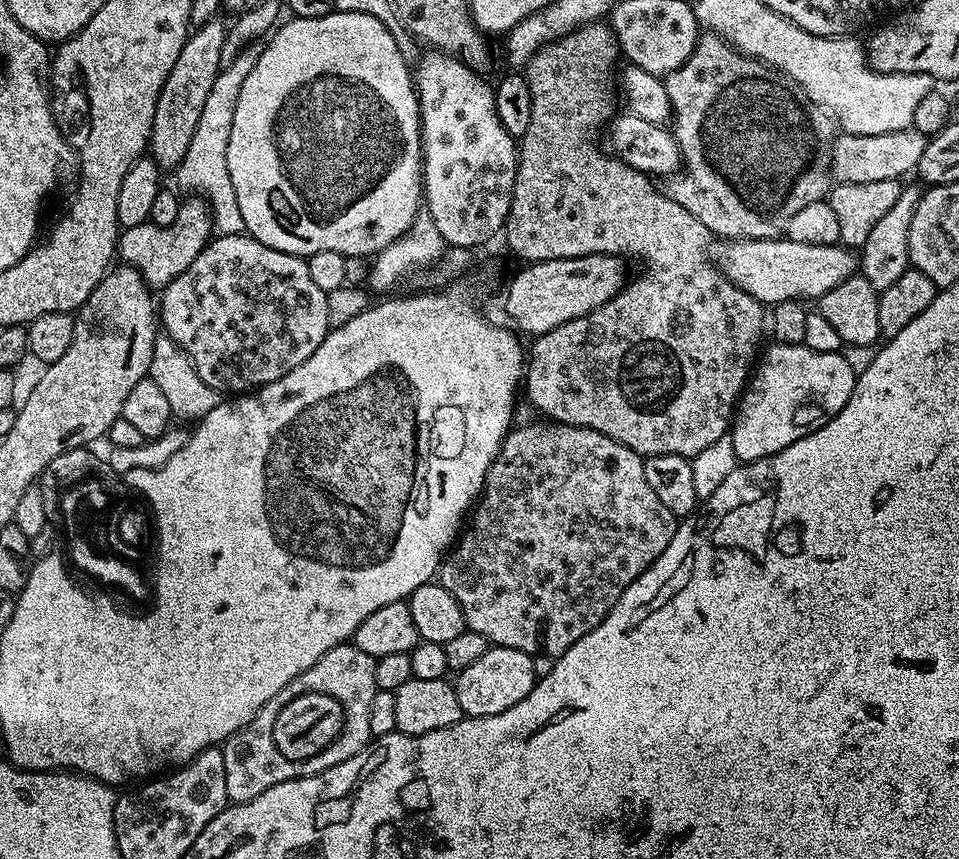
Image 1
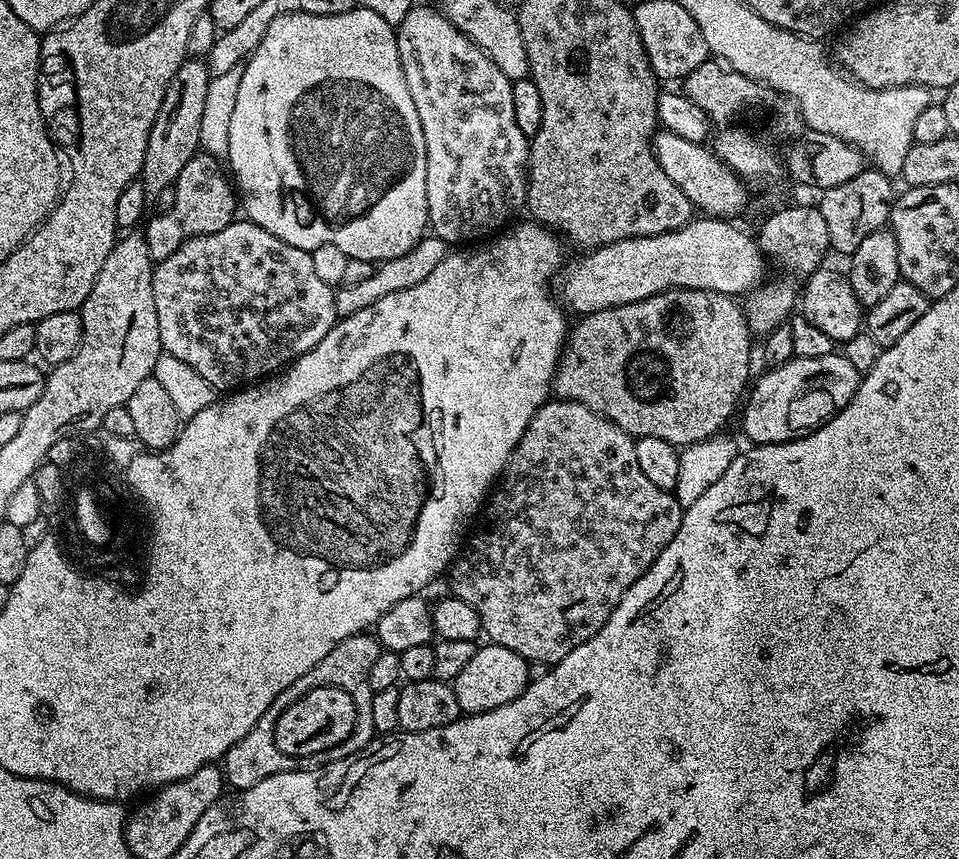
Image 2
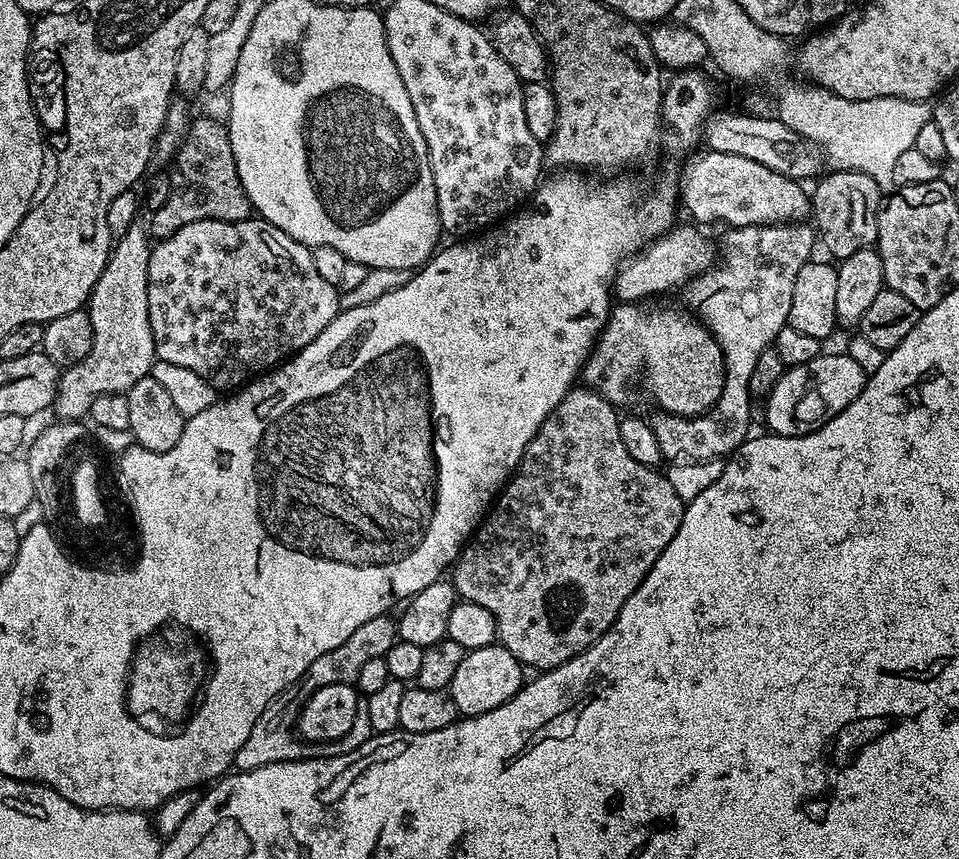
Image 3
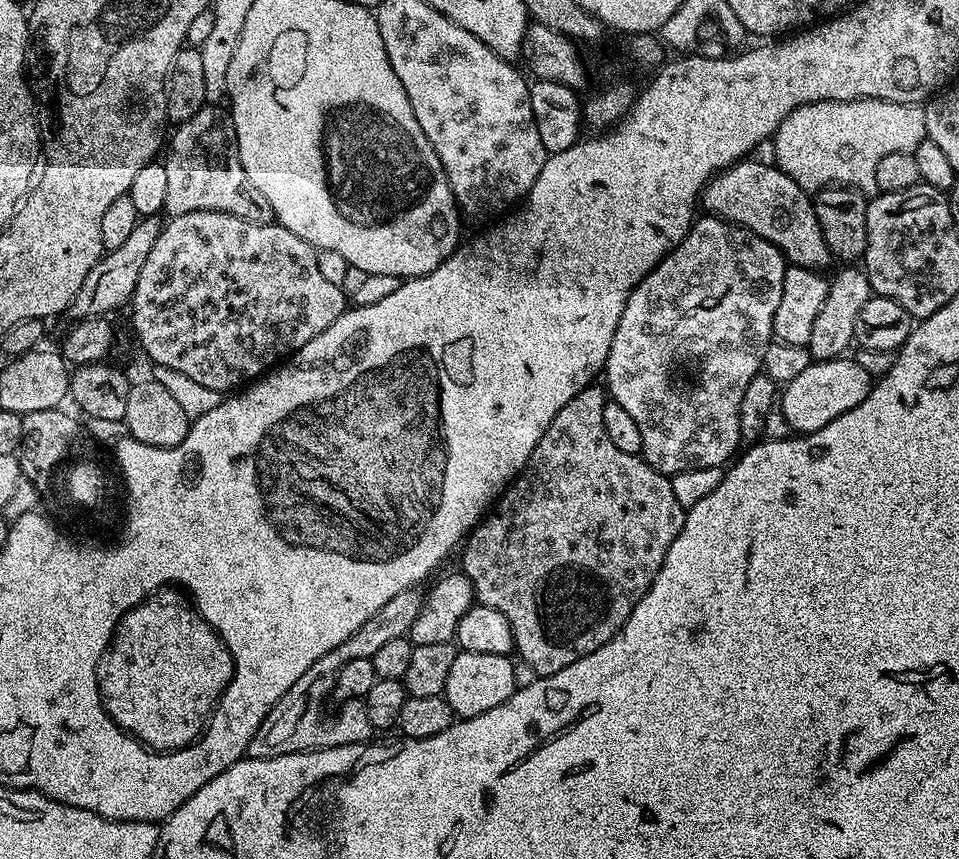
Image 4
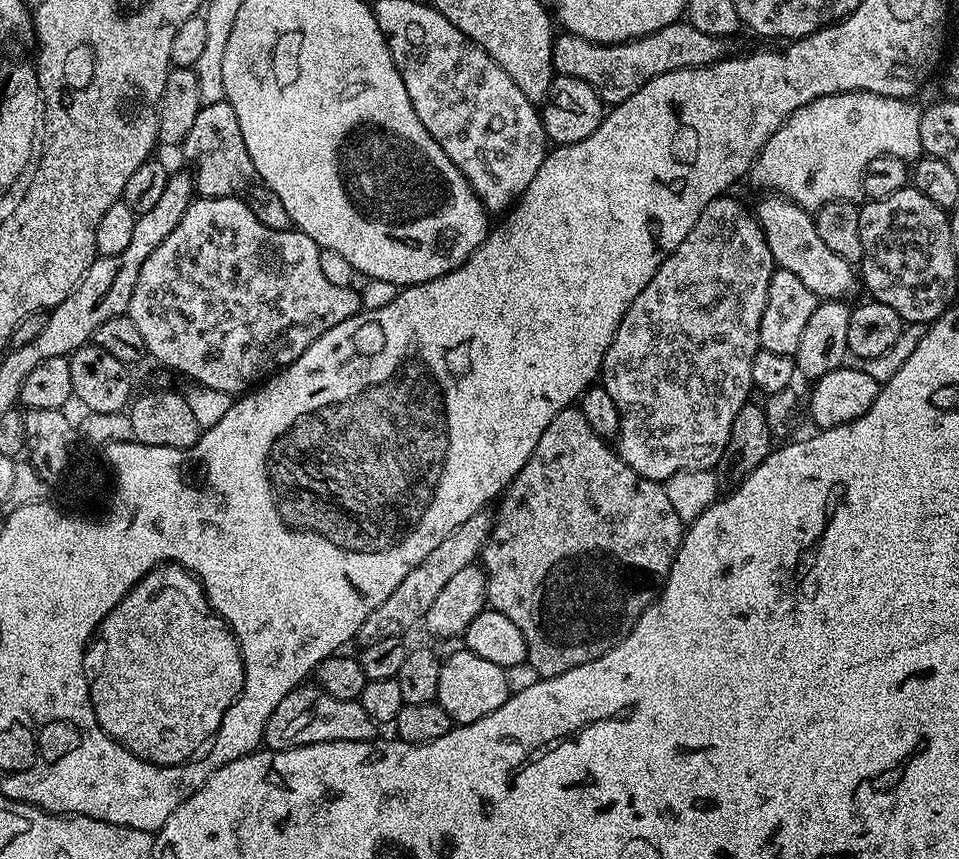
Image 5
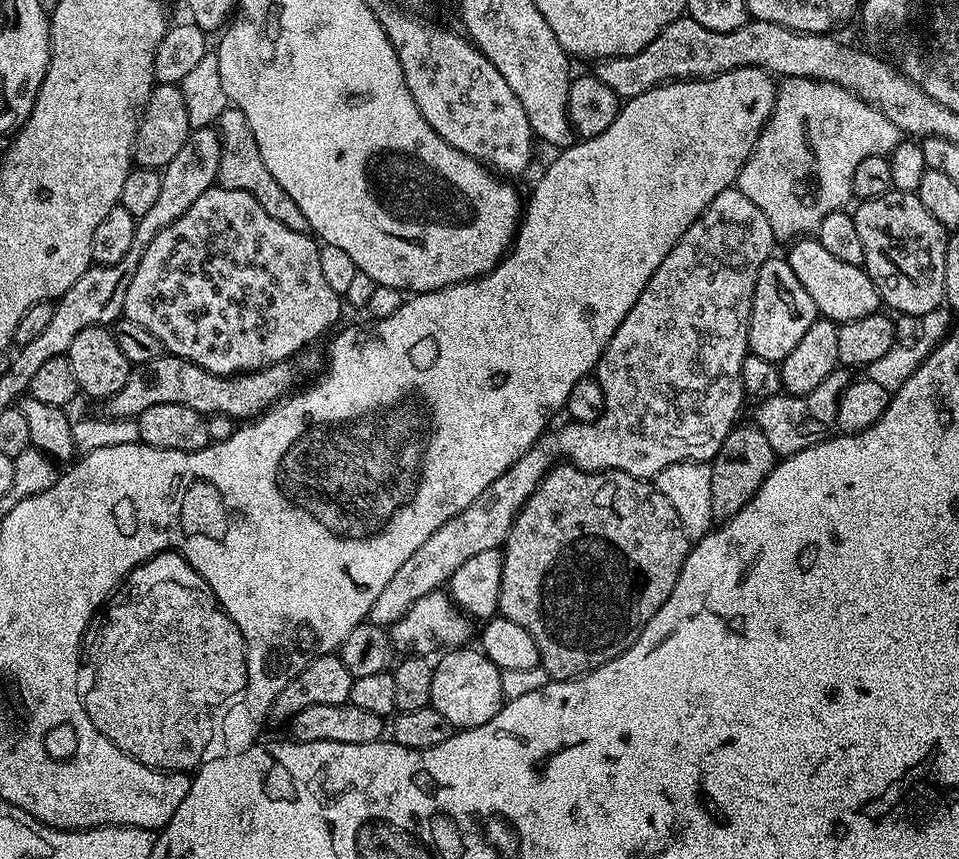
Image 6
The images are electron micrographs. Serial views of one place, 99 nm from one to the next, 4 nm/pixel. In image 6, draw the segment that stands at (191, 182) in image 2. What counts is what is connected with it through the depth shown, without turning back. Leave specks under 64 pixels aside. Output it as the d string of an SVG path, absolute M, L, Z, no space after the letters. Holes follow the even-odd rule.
M231 106L225 108L218 121L218 131L220 134L220 161L218 162L216 184L226 190L243 190L255 198L258 206L262 206L262 210L266 210L266 214L270 214L270 218L282 222L282 226L290 226L290 230L308 232L306 214L302 214L302 210L294 202L294 198L290 198L290 194L286 194L286 190L282 190L282 186L278 186L278 182L274 182L274 174L270 174L270 170L266 170L266 162L262 162L262 154L258 154L258 142L254 142L254 134L246 122L246 114L242 114L242 110Z

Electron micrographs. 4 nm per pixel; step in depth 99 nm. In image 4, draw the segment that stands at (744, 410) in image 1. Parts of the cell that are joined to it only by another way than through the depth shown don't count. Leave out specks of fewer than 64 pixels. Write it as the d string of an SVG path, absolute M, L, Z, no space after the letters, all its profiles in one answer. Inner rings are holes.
M837 358L835 360L821 360L806 366L794 382L783 385L782 395L778 400L778 412L784 415L784 420L796 434L816 432L826 426L834 418L846 414L846 410L854 410L862 398L872 389L873 377L858 366L855 358Z

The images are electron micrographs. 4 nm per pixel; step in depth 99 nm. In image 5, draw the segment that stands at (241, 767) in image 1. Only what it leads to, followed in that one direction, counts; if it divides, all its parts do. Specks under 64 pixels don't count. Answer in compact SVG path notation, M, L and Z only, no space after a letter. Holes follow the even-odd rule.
M487 511L474 514L474 518L466 518L466 522L462 522L462 526L454 530L454 534L449 534L437 548L430 550L430 554L426 554L426 558L422 558L422 562L418 562L418 566L414 566L414 570L410 570L410 574L406 574L402 582L398 582L394 594L390 594L390 598L386 598L382 606L377 606L366 617L366 622L362 622L359 643L365 645L378 642L378 638L407 637L408 631L423 621L426 610L430 610L430 605L434 603L434 598L438 598L442 586L446 586L446 582L450 582L450 578L454 578L458 570L481 559L484 544L492 533L492 522L493 517ZM301 686L286 694L278 702L270 722L266 722L263 747L273 752L287 748L305 748L322 742L366 742L378 736L378 725L375 720L362 710L359 700L339 700L326 694L318 686Z

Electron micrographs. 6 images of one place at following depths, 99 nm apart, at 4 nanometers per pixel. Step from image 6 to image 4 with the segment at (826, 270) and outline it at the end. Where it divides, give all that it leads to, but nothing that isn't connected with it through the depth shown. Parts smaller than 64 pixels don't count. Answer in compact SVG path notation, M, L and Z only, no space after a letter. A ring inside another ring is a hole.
M745 158L736 164L731 164L726 171L712 177L712 181L704 187L702 193L702 208L705 213L719 216L730 224L749 228L754 234L766 238L779 252L784 254L789 265L798 268L814 268L824 270L830 261L830 253L826 246L826 238L822 238L822 226L818 226L816 205L813 197L794 182L794 178L777 168L775 163L763 164L757 158Z

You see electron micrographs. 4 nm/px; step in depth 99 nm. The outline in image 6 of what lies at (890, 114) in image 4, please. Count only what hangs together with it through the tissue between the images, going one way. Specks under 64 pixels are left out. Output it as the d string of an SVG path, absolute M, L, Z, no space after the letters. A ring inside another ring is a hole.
M789 76L779 81L776 105L772 117L766 122L750 158L742 166L735 182L770 222L772 235L777 241L791 241L805 234L815 233L826 214L841 211L847 200L853 199L852 179L858 162L871 156L888 156L902 142L902 133L886 114L862 102L850 90L828 80L807 80L805 76Z

